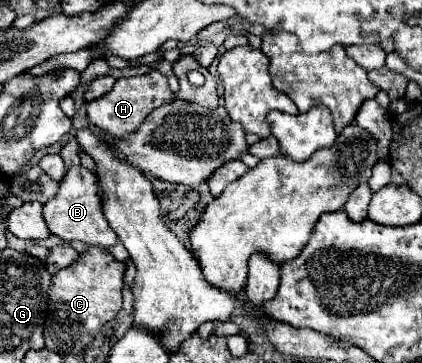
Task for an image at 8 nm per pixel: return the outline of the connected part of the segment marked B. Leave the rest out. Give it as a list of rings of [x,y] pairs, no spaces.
[[[76,165],[66,171],[66,175],[60,181],[60,189],[56,197],[44,203],[42,209],[44,221],[52,235],[64,239],[64,241],[82,241],[86,245],[100,245],[100,247],[112,247],[118,237],[108,225],[104,213],[102,213],[102,199],[100,199],[100,185],[98,177],[90,173],[86,167]]]

